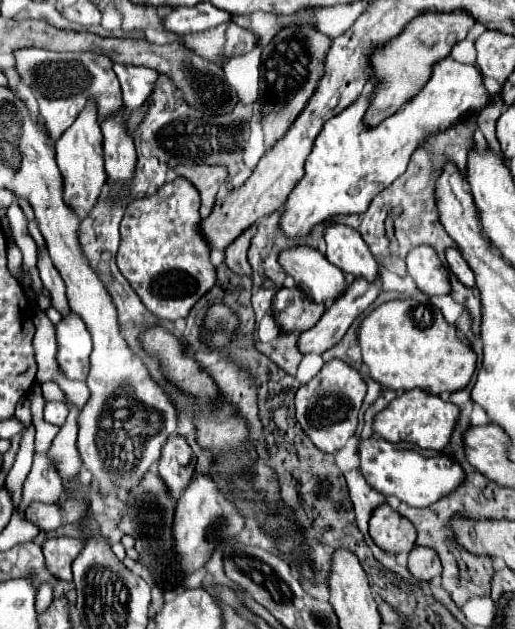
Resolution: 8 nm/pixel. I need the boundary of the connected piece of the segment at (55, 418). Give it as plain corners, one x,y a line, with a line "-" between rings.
46,402
44,406
44,420
56,426
62,426
66,422
68,408
62,402

